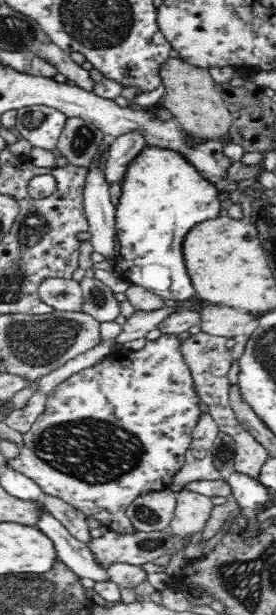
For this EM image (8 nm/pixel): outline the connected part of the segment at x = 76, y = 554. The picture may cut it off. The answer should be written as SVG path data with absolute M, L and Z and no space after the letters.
M45 511L37 528L53 542L58 562L67 565L77 577L88 577L95 582L112 581L109 570L96 559L89 545L77 542L50 512Z

